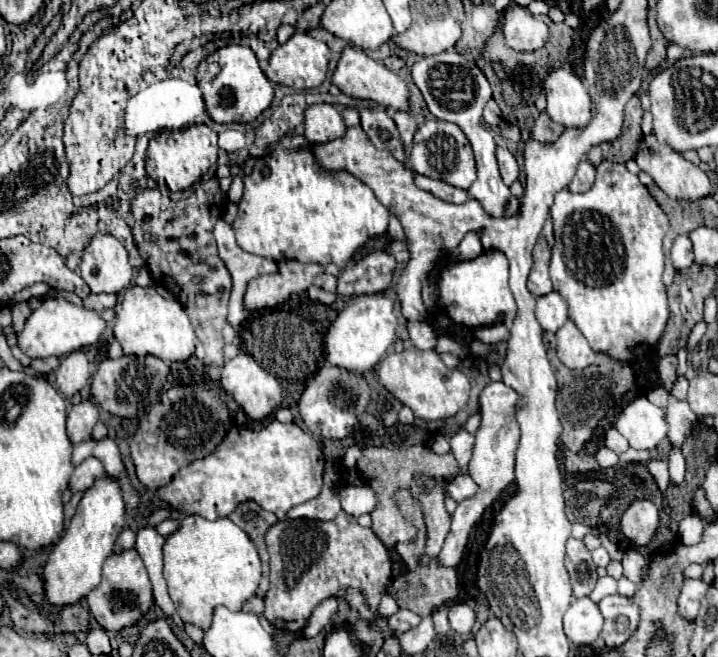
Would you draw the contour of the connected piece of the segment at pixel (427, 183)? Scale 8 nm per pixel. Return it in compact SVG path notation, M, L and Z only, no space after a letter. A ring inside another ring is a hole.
M414 174L414 182L416 182L418 188L422 188L422 190L434 194L436 198L440 198L440 200L444 200L444 202L460 204L460 202L466 202L466 200L468 200L468 192L466 192L466 190L448 186L446 182L440 182L440 180L422 176L422 174Z

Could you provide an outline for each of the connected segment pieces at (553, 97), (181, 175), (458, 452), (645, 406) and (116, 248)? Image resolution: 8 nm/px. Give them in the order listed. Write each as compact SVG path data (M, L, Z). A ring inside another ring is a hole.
M570 68L552 70L550 76L548 76L546 82L544 82L544 90L546 90L546 98L548 98L546 114L548 114L556 124L562 124L564 128L584 128L584 126L590 124L590 120L592 120L592 110L590 110L588 88L584 86L584 82L582 82Z
M196 124L184 130L162 130L150 140L148 164L145 169L148 176L154 180L157 176L162 176L172 192L186 190L194 182L198 182L212 164L216 164L218 148L218 135L206 124Z
M464 428L458 430L458 432L450 438L450 448L452 448L456 460L460 462L460 472L462 472L462 474L466 474L466 464L470 462L472 446L474 446L474 436L472 436L470 432L466 432Z
M646 396L630 402L614 426L636 450L654 450L668 432L664 410L654 406Z
M96 236L82 254L80 276L94 294L120 294L132 284L134 268L128 264L126 248L112 236Z

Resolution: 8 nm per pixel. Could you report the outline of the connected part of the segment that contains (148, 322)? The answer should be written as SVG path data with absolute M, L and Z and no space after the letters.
M130 286L120 296L116 304L116 322L114 336L122 344L124 354L134 356L158 356L164 362L188 362L196 348L194 326L186 314L186 310L172 298L160 296L154 288Z

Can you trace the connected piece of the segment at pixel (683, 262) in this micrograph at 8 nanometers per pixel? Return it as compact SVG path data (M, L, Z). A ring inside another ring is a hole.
M676 236L670 260L672 260L676 270L684 270L684 268L692 266L694 254L692 254L692 242L690 242L688 236Z

